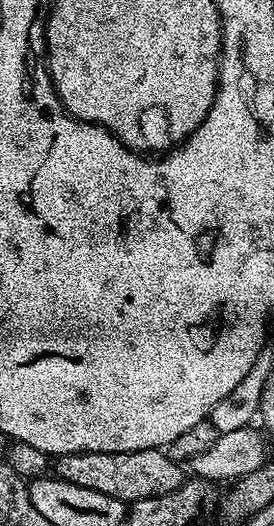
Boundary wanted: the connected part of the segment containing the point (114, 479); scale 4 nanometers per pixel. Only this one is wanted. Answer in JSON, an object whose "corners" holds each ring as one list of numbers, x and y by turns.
{"corners":[[139,449,129,453,107,453,106,451,90,451,89,453,70,453,60,455,54,461,55,476,63,481,74,483,78,487,90,487,90,491,102,491,102,495,110,495,114,499,131,503,142,499,154,499,166,495,170,491,184,486,186,474,183,473,181,462,168,458,164,449]]}

